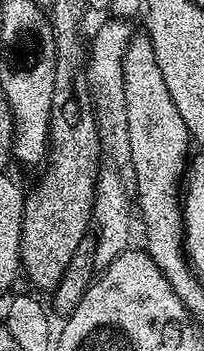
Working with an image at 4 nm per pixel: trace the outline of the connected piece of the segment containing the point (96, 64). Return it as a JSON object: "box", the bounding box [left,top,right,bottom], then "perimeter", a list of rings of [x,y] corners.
{"box":[88,18,136,272],"perimeter":[[[111,18],[102,24],[96,31],[93,39],[91,36],[88,45],[88,80],[94,98],[94,109],[96,111],[96,121],[99,129],[99,139],[101,141],[101,167],[95,185],[95,197],[92,211],[93,228],[96,240],[95,253],[92,258],[91,266],[95,272],[104,271],[109,267],[111,261],[118,257],[129,248],[130,225],[134,217],[132,206],[132,196],[135,190],[136,179],[133,177],[132,158],[130,157],[129,129],[126,125],[125,111],[125,85],[122,81],[122,61],[128,43],[132,39],[134,29],[127,20]]]}

